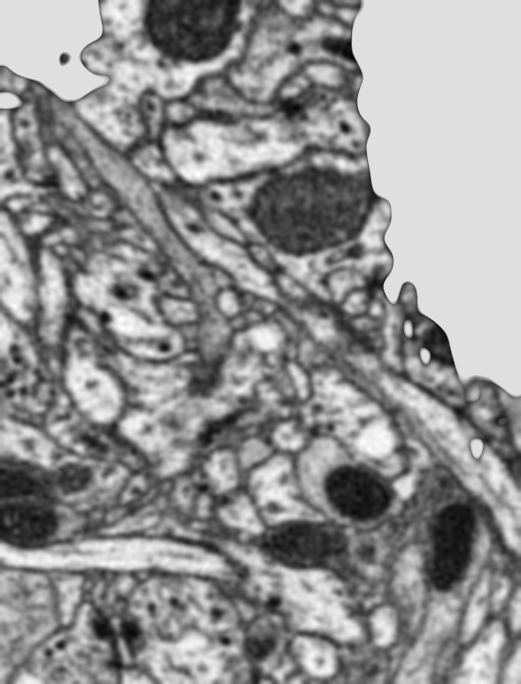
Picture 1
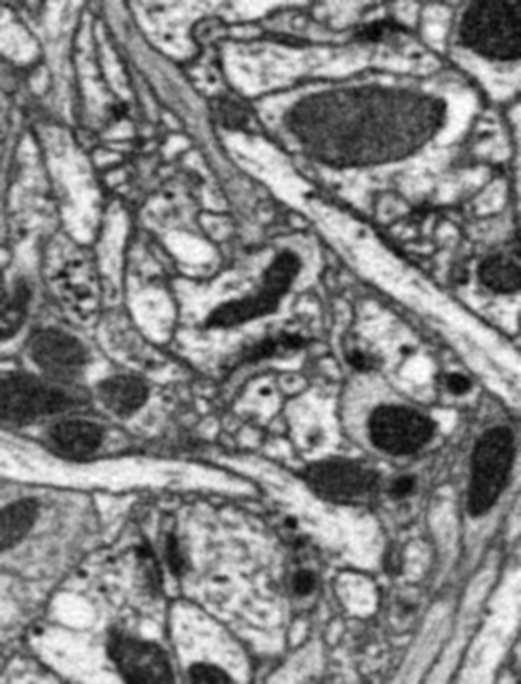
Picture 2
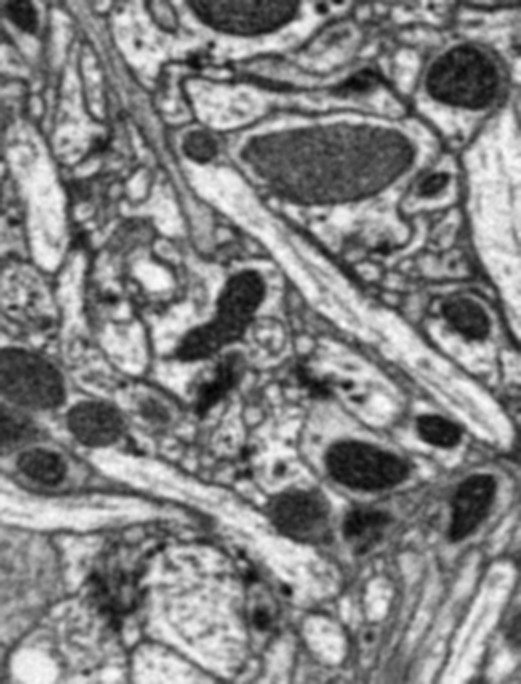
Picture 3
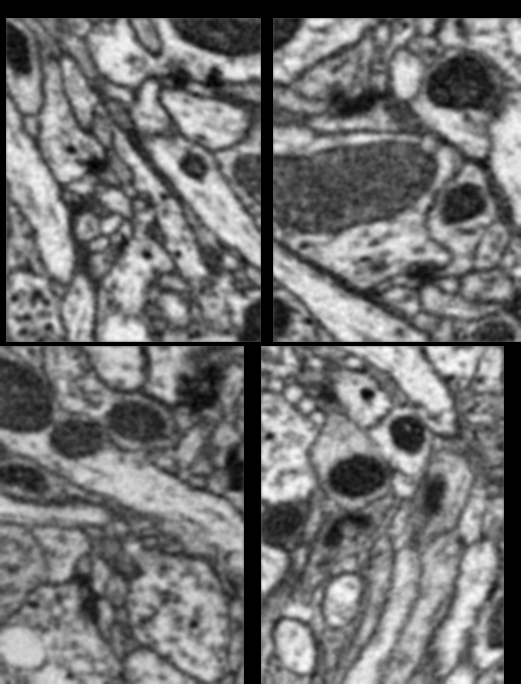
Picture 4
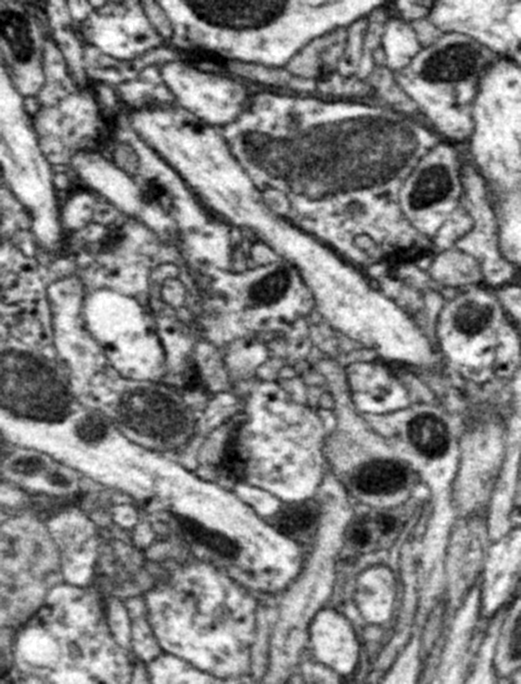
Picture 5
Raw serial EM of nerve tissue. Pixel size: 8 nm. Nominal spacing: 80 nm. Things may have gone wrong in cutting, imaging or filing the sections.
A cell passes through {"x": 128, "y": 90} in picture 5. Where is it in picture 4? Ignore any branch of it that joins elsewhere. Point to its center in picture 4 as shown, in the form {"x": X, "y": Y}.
{"x": 148, "y": 116}

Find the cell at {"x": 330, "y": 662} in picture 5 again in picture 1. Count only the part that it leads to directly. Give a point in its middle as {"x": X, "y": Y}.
{"x": 317, "y": 656}

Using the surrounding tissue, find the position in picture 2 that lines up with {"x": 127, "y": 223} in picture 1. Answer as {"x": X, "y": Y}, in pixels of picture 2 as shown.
{"x": 183, "y": 145}

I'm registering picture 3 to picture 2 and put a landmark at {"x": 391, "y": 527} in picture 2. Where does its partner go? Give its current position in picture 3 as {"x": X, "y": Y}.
{"x": 354, "y": 566}

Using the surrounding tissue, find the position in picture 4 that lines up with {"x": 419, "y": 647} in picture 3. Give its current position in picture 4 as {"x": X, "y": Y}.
{"x": 386, "y": 650}

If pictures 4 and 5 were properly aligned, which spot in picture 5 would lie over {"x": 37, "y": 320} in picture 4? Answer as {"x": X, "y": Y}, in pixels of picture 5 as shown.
{"x": 27, "y": 300}

